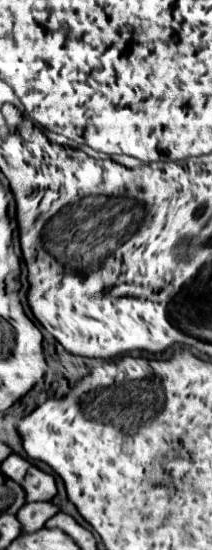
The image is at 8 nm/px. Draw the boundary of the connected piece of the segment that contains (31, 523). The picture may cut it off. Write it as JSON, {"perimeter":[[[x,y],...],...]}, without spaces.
{"perimeter":[[[28,502],[20,508],[20,512],[16,516],[18,516],[24,532],[36,532],[46,524],[48,518],[52,518],[58,512],[60,512],[60,508],[54,506],[52,502]]]}

